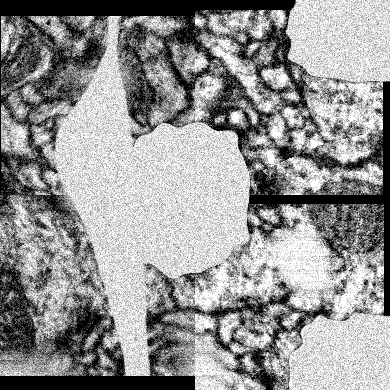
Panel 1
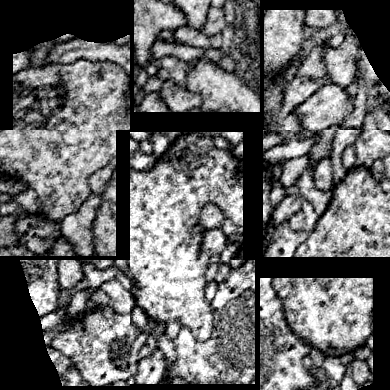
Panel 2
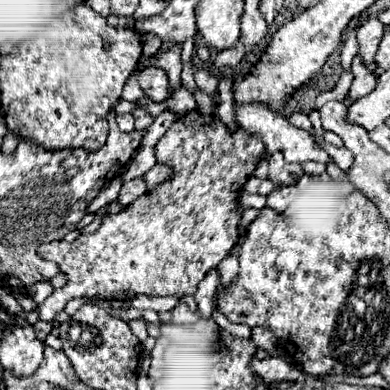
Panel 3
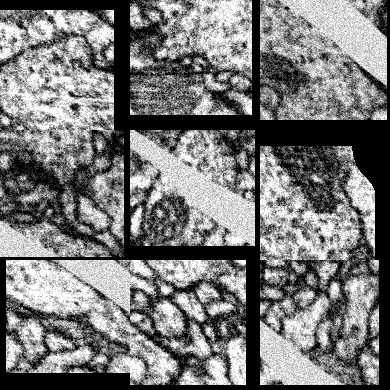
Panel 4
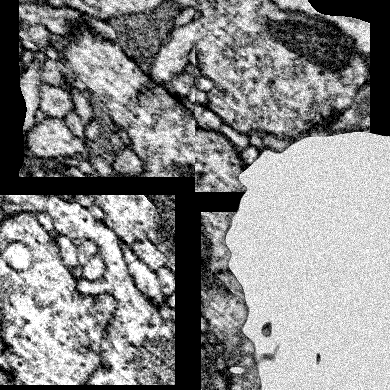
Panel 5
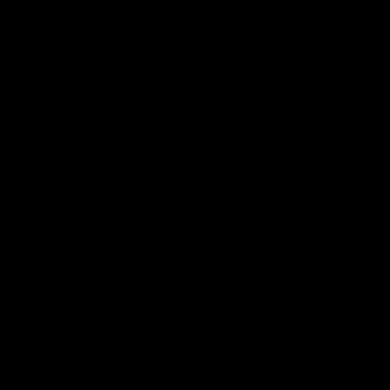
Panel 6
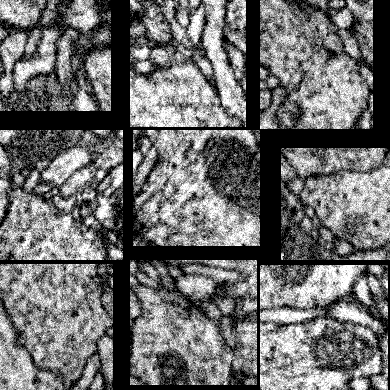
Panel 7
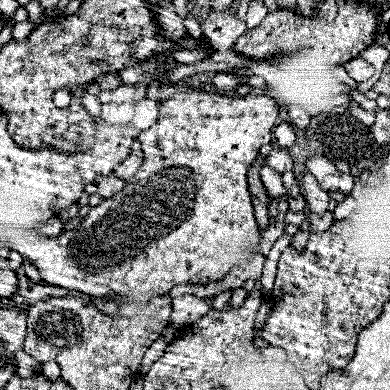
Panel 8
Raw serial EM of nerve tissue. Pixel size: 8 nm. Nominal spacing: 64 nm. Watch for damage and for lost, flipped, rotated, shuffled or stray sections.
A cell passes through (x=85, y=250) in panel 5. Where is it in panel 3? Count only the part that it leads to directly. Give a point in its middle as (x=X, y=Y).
(x=143, y=120)

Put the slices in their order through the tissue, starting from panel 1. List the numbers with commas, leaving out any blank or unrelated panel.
1, 2, 3, 4, 5, 7, 8

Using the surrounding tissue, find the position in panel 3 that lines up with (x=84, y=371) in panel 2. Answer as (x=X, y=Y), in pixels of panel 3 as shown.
(x=92, y=381)

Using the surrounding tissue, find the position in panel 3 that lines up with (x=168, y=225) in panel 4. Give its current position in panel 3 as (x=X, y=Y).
(x=77, y=330)

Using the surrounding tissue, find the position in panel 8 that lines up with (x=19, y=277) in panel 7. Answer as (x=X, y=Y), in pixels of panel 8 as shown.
(x=360, y=289)

